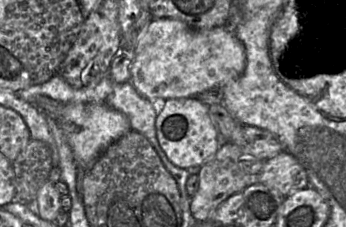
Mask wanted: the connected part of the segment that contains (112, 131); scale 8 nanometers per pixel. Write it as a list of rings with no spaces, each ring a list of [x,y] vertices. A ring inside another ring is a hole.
[[[43,95],[36,96],[35,104],[36,105],[33,106],[37,106],[36,108],[39,111],[43,111],[48,117],[52,118],[64,131],[68,143],[72,149],[75,161],[78,167],[85,170],[85,174],[114,141],[132,130],[130,121],[124,113],[105,104],[64,103]]]

